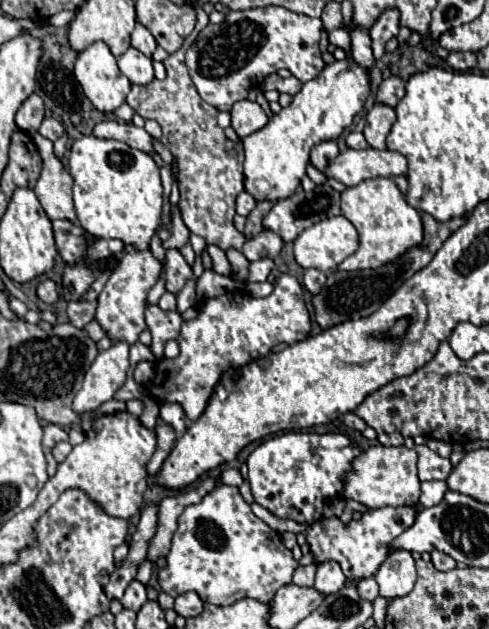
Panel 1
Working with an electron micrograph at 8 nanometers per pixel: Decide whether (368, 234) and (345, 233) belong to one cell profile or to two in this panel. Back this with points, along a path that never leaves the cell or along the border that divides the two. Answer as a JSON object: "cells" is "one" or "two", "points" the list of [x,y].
{"cells":"two","points":[[336,270],[349,255],[355,253],[359,248],[357,230],[342,214]]}

